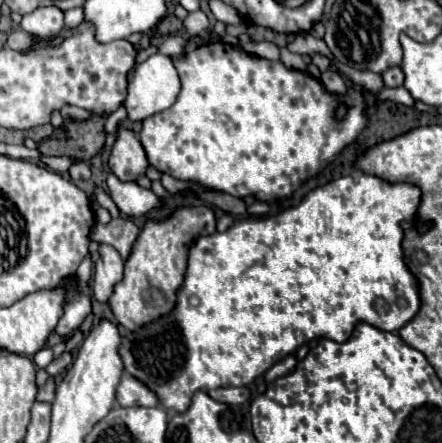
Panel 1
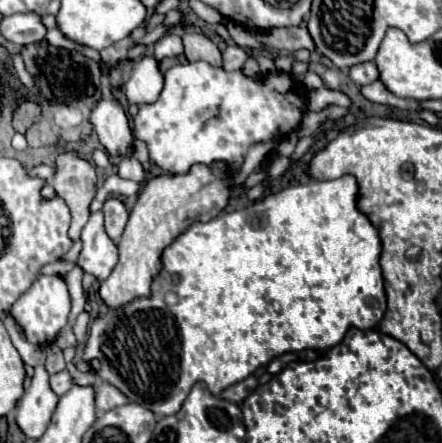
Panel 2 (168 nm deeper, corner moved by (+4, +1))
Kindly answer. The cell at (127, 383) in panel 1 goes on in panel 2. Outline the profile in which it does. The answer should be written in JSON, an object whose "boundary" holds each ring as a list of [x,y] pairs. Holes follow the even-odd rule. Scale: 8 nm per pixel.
{"boundary":[[[96,381],[96,385],[98,385],[98,395],[96,395],[96,409],[98,411],[110,411],[112,407],[130,403],[130,399],[122,391],[116,391],[116,387],[112,387],[112,383],[108,383],[108,381],[98,383]]]}

